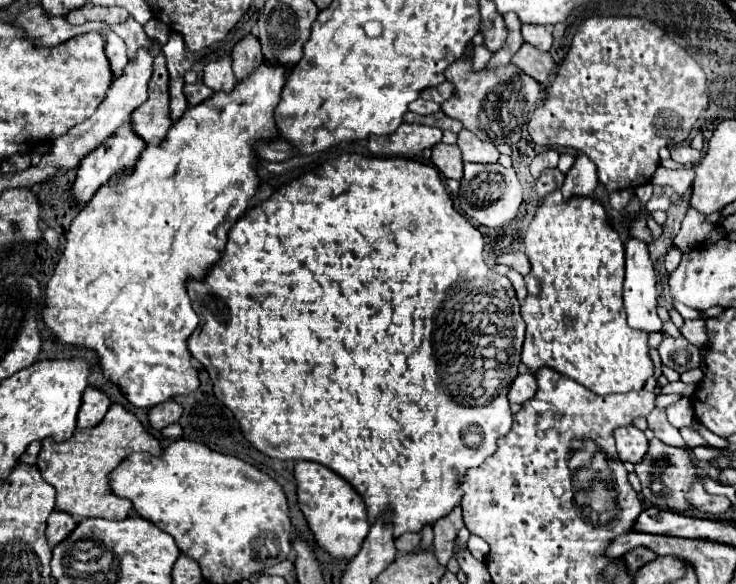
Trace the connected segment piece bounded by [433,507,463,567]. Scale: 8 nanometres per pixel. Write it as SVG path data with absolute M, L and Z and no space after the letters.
M461 507L453 509L447 517L439 519L433 525L435 531L435 557L437 561L447 567L447 561L453 557L453 545L455 545L455 537L459 533L459 529L463 527L463 517L461 517Z

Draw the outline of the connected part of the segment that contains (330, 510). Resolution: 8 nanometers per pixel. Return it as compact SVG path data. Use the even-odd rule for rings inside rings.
M297 461L295 463L295 483L297 483L297 501L299 509L303 511L309 529L315 537L315 543L333 559L333 561L349 561L355 557L361 549L361 543L365 541L369 533L367 525L367 513L363 513L363 501L361 497L343 481L337 473L331 469L309 463L309 461Z

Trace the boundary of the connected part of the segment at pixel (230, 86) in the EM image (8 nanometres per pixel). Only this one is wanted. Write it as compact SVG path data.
M225 55L209 65L205 65L205 71L203 71L203 83L213 89L213 91L225 91L225 93L231 93L237 85L237 79L233 75L233 69L231 69L231 57Z

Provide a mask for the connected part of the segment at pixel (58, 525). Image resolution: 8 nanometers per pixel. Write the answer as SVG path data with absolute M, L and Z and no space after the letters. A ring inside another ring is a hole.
M53 511L49 515L49 525L47 525L47 533L45 533L49 547L53 549L61 541L65 541L75 527L77 527L75 521L71 521L71 517L67 517L67 513L55 513Z

